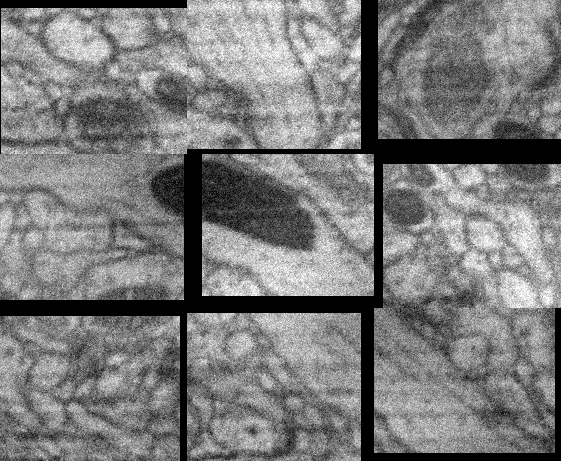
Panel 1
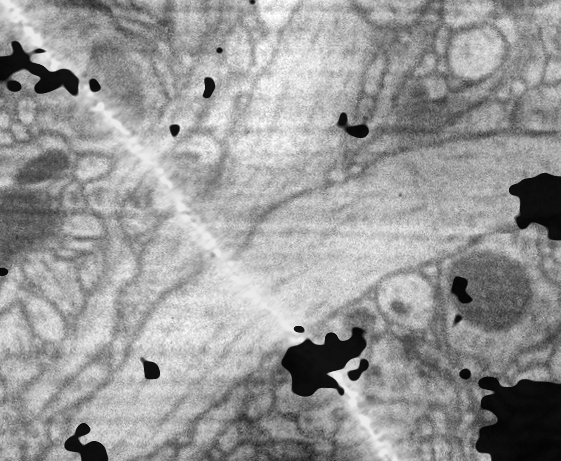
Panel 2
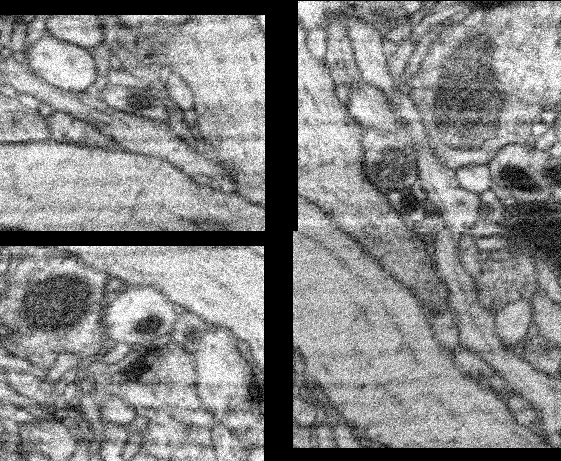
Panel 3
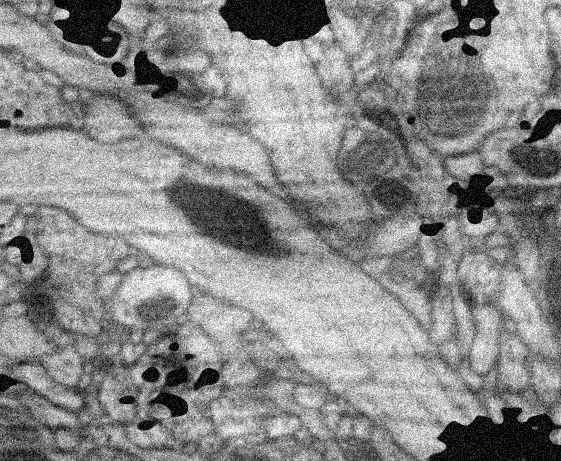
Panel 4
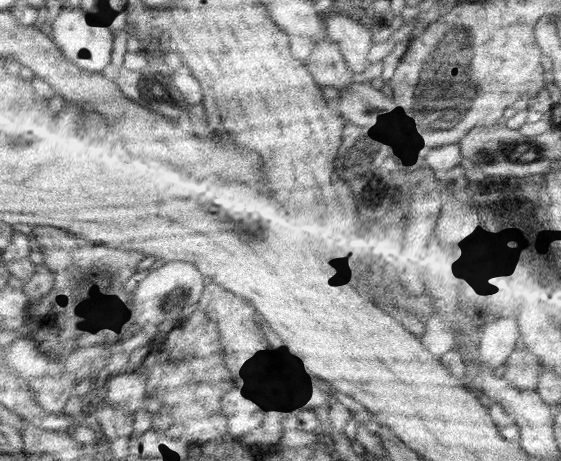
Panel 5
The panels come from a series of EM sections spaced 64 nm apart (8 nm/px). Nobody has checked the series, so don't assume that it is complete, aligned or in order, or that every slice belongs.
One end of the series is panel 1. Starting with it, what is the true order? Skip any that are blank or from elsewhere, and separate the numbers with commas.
1, 4, 5, 3, 2

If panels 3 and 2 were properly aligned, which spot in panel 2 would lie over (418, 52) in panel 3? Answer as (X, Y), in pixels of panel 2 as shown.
(159, 61)

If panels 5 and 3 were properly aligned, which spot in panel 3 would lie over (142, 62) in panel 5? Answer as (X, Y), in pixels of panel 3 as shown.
(132, 77)

